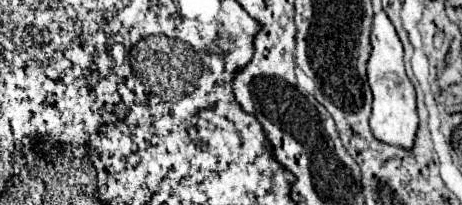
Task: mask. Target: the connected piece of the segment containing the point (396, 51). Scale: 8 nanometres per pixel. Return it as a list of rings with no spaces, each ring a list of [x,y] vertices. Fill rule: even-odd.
[[[374,18],[372,28],[372,56],[368,60],[368,82],[374,94],[374,106],[370,116],[370,128],[376,140],[410,150],[414,146],[416,130],[418,130],[418,114],[416,114],[416,92],[410,78],[404,72],[404,48],[394,30],[394,24],[384,18]]]

